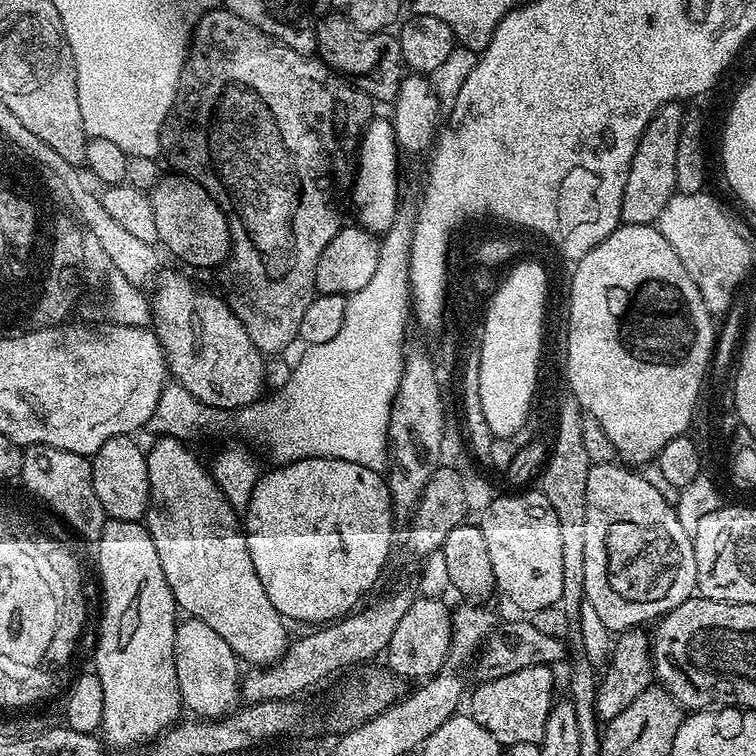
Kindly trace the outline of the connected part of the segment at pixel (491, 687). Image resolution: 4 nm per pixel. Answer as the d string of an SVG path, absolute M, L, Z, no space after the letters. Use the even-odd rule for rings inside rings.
M526 666L522 670L514 670L514 674L506 674L506 678L477 683L477 688L470 692L470 714L474 722L478 722L478 726L486 726L501 746L539 744L554 703L552 691L556 688L556 680L552 672L549 666Z

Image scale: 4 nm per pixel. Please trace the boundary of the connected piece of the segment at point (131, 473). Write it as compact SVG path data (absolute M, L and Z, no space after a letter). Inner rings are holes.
M132 436L110 438L110 442L102 442L96 455L91 457L94 494L98 494L98 502L102 502L105 517L113 520L143 521L148 511L150 474L146 470L146 452L134 441Z

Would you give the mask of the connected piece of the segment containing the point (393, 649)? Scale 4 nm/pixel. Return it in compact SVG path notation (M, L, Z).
M420 596L413 599L412 605L406 614L399 619L398 626L394 629L394 634L390 637L390 642L386 649L386 667L388 671L396 676L403 676L408 682L423 682L439 674L450 660L450 638L452 637L452 613L449 605L444 605L443 599L435 596Z

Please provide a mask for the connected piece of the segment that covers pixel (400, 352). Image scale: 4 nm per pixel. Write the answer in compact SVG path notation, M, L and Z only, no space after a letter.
M408 202L401 203L396 217L388 231L383 233L382 247L380 249L380 261L378 262L378 270L374 270L374 278L370 278L370 282L366 282L366 286L362 286L362 290L352 293L347 297L344 305L344 321L342 328L338 330L338 334L334 334L334 338L330 338L330 342L322 342L305 347L303 350L304 357L300 361L292 364L292 373L289 381L278 389L275 394L267 398L261 398L254 404L248 404L246 407L239 409L235 413L236 424L244 431L244 436L249 440L249 445L257 444L260 448L265 448L270 455L276 459L276 462L291 462L294 460L305 460L306 458L334 458L342 462L358 462L358 466L366 466L370 470L383 473L389 466L388 452L388 423L391 418L392 403L395 402L395 394L398 390L399 380L403 374L404 357L406 344L404 344L404 331L408 328L408 320L410 324L410 289L408 287L408 271L410 270L410 246L414 242L414 226L416 225L416 208L408 205Z

